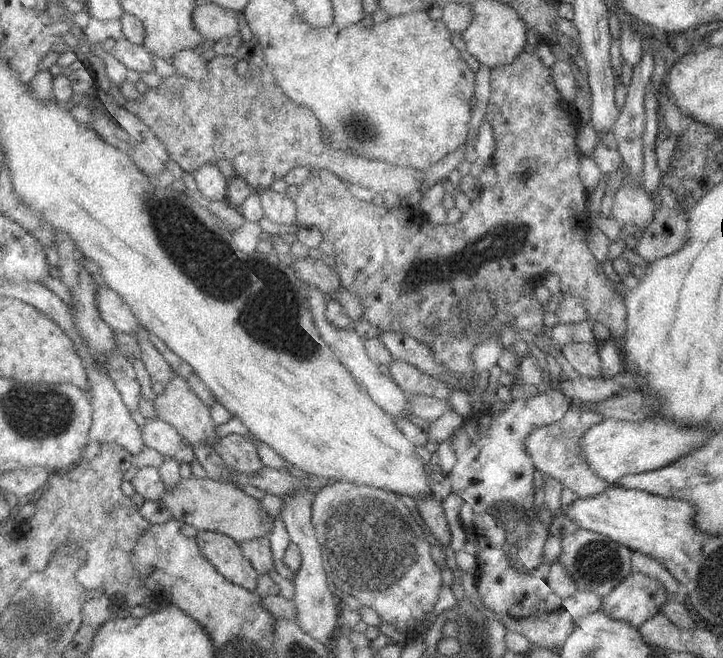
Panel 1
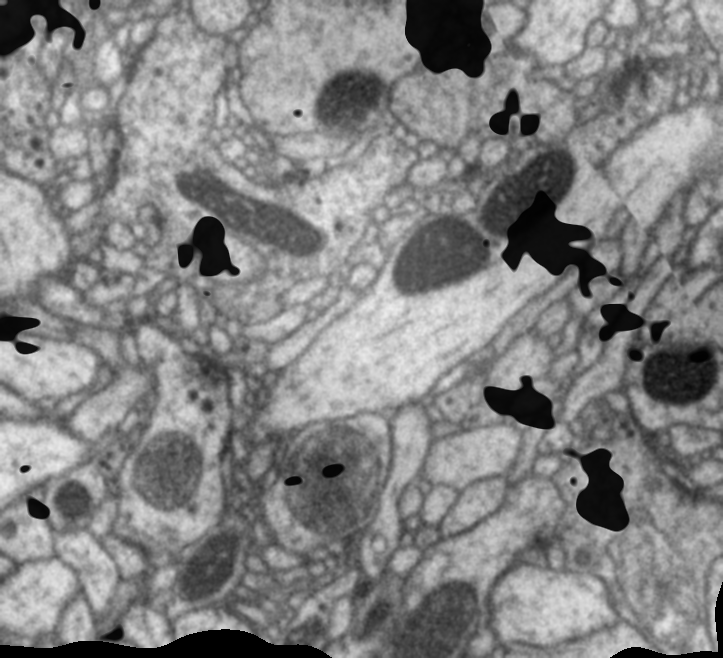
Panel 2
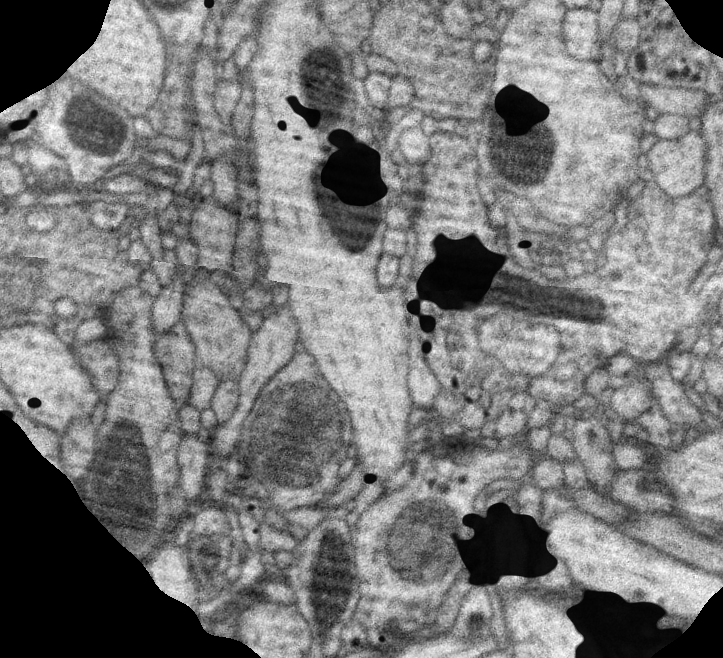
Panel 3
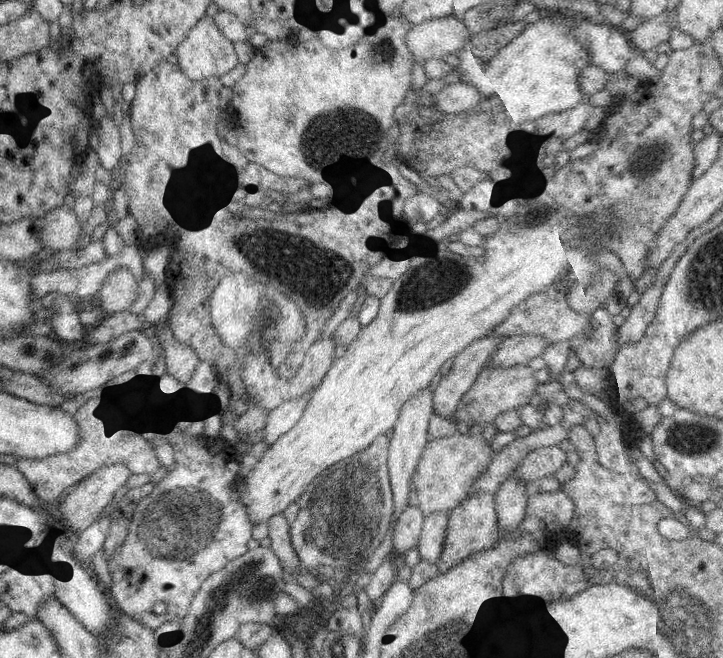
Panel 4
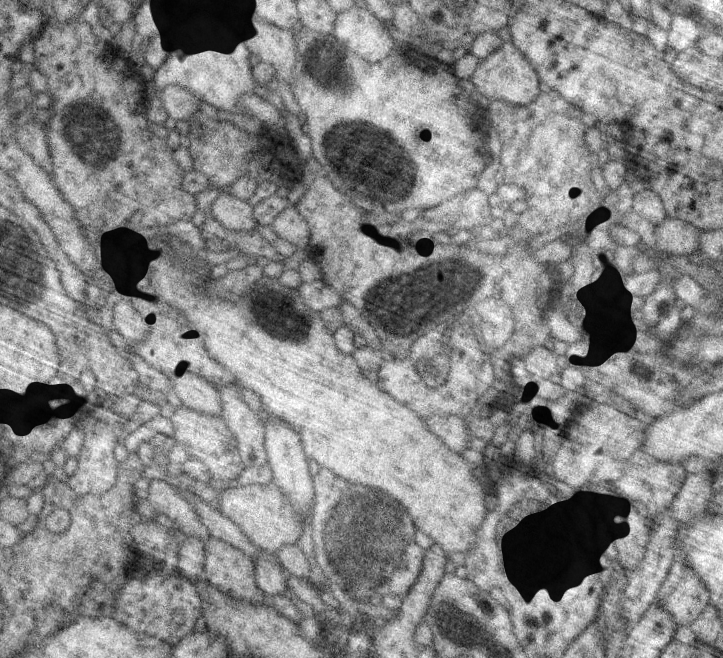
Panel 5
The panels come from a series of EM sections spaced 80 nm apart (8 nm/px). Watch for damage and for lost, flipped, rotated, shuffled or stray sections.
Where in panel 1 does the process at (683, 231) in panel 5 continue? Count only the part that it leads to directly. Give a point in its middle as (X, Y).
(634, 206)

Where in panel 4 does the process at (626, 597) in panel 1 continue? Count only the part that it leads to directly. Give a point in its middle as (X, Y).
(22, 587)

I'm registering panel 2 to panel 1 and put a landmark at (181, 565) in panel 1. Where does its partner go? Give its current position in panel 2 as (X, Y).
(522, 514)

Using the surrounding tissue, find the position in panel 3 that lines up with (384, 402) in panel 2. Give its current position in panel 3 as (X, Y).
(311, 341)

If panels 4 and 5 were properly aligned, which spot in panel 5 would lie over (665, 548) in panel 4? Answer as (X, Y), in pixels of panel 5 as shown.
(60, 541)

